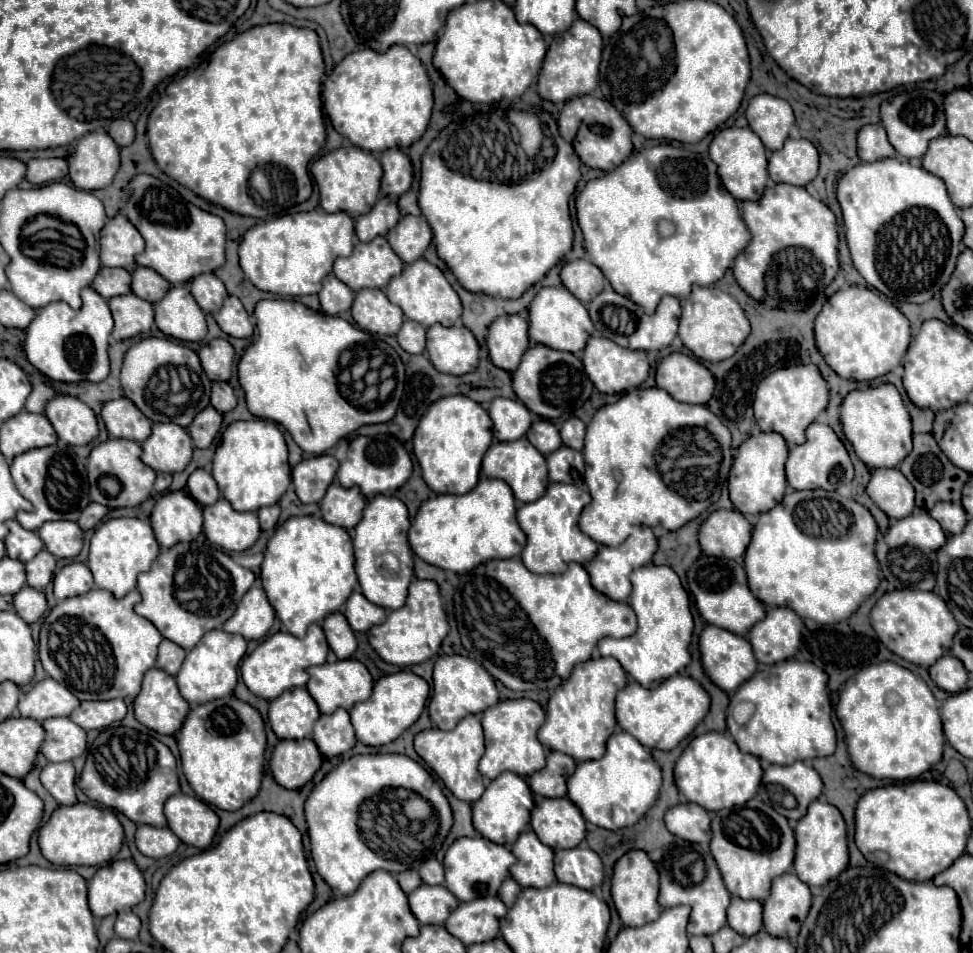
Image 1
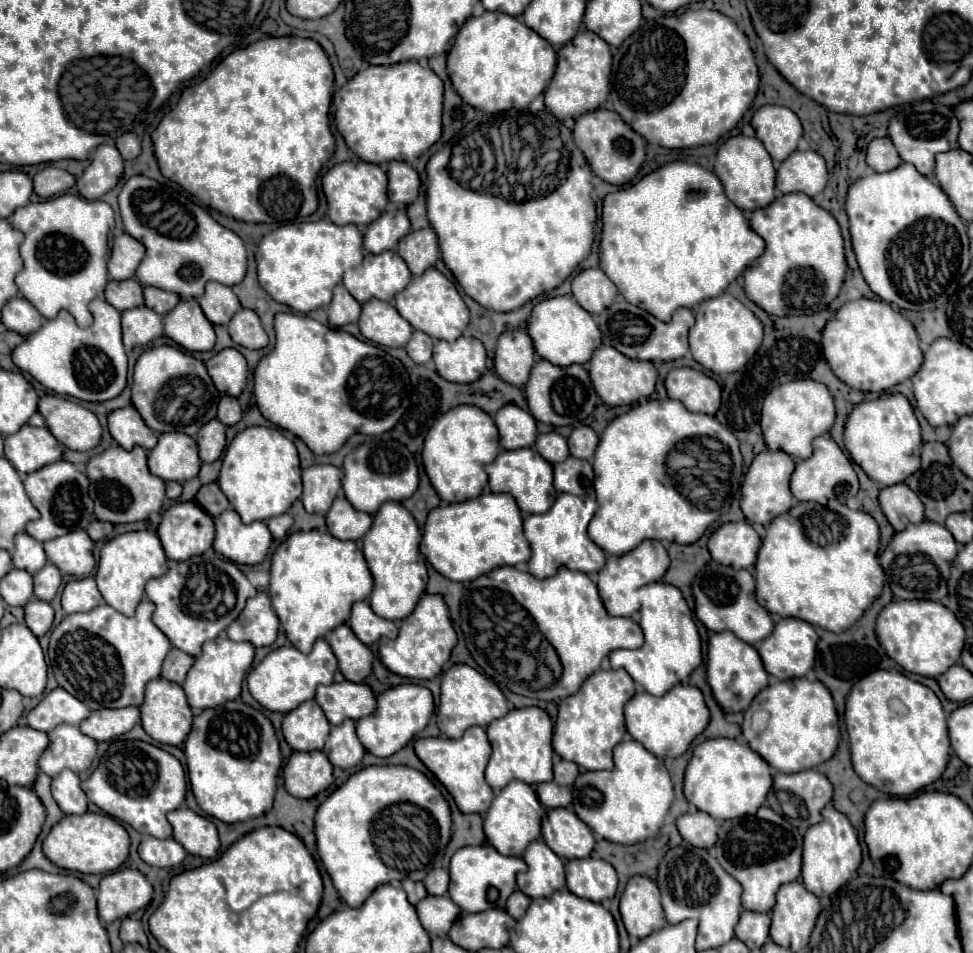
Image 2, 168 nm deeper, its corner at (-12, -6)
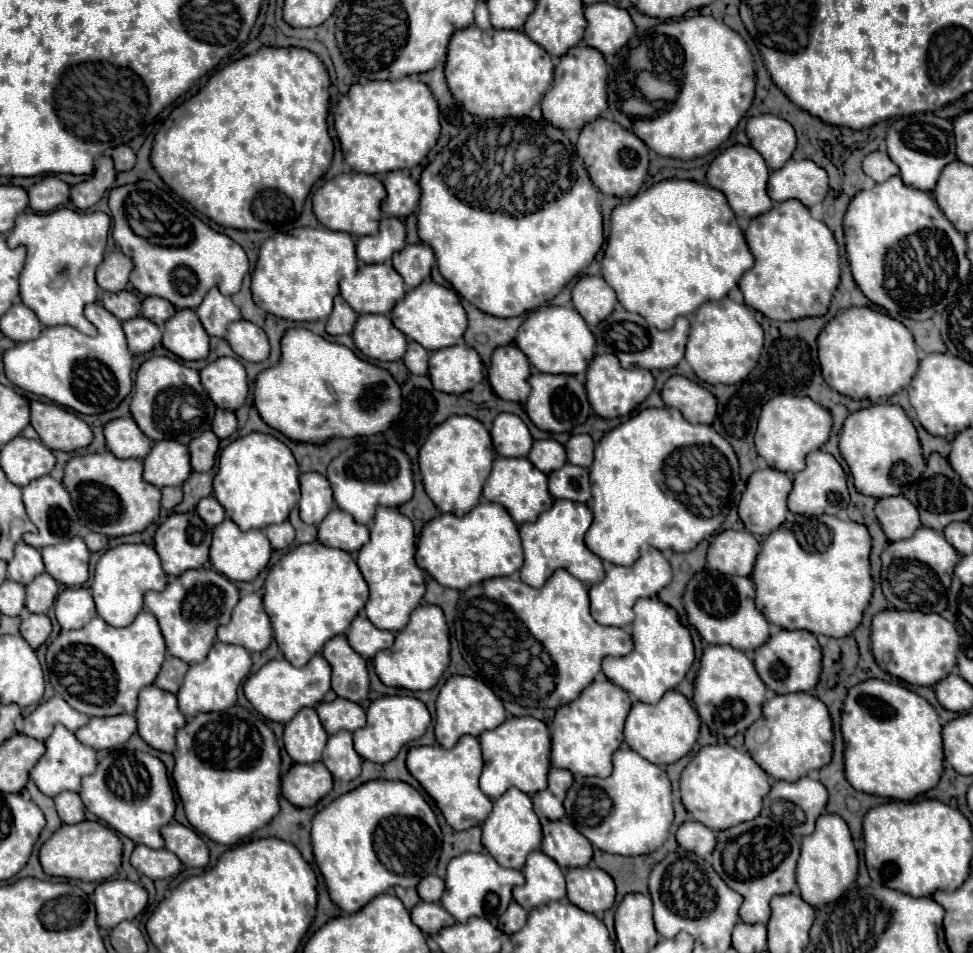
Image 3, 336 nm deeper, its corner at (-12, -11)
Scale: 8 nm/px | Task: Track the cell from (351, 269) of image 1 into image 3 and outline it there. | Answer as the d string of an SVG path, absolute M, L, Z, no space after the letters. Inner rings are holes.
M391 262L361 264L353 278L341 280L341 296L357 314L389 314L405 296L405 282Z

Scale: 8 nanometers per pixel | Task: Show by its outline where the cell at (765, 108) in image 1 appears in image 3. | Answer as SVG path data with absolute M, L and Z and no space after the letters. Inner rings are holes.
M759 114L747 122L751 146L765 158L771 170L781 168L793 154L797 140L793 126L773 114Z

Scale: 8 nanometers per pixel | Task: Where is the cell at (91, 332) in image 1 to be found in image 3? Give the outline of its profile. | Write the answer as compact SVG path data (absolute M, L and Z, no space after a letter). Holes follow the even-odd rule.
M89 304L85 316L97 328L95 338L81 334L73 326L43 328L37 340L15 344L5 352L3 364L7 378L27 392L45 396L81 414L101 414L117 408L133 386L131 354L121 322L101 304Z

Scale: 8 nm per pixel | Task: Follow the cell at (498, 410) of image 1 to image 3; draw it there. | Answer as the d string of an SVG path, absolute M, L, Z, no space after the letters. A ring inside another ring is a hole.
M499 414L491 428L495 452L501 456L527 456L533 436L527 424L515 414Z

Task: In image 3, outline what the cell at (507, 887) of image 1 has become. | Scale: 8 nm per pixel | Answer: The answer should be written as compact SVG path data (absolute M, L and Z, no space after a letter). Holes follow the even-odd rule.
M513 900L509 904L509 908L505 910L505 914L499 918L499 928L507 934L513 934L513 932L521 930L525 926L525 922L527 922L527 910Z

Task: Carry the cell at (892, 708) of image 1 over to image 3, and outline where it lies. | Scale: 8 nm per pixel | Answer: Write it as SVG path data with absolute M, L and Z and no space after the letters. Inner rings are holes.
M865 680L853 686L841 714L845 738L845 776L855 790L913 800L937 786L943 772L941 722L935 708L913 690L885 680Z

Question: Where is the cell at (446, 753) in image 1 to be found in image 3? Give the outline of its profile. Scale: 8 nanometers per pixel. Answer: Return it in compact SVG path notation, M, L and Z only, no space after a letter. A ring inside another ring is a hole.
M463 736L451 750L441 746L415 746L407 754L407 768L419 780L419 784L429 792L429 796L437 802L445 820L455 830L481 826L489 816L493 804L479 788L479 776L483 770L479 738Z

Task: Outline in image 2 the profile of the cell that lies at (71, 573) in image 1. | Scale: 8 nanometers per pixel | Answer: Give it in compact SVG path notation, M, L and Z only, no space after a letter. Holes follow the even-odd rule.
M93 577L69 581L61 595L61 607L67 615L79 613L79 611L83 611L83 613L91 611L93 607L97 607L101 603L103 603L103 597L101 597Z

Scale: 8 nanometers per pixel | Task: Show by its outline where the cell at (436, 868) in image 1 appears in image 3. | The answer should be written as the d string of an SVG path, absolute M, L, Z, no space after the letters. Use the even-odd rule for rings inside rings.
M437 874L425 876L425 880L421 880L421 884L417 886L417 892L425 902L439 902L443 896L443 890L445 890L445 882Z

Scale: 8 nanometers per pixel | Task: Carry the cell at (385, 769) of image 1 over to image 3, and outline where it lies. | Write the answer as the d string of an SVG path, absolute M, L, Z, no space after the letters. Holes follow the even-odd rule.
M369 780L369 782L365 782L365 784L361 784L361 786L357 786L355 790L351 790L351 792L347 792L347 794L343 794L343 796L339 796L339 798L335 798L329 806L325 806L323 810L319 810L315 816L313 816L313 830L311 830L311 842L313 842L313 852L315 852L315 860L317 860L317 866L319 866L319 870L323 872L323 876L325 876L325 882L327 882L327 888L329 888L329 896L331 896L331 900L341 908L341 910L345 910L345 912L349 912L349 914L353 914L353 912L357 912L357 910L361 910L371 898L375 898L375 896L379 896L379 894L383 894L383 892L387 892L387 890L391 890L393 886L403 886L403 888L411 888L411 886L417 886L419 882L421 882L421 878L423 878L423 874L427 872L427 868L429 866L413 866L413 862L411 862L411 870L407 872L407 876L405 876L405 872L403 874L395 874L393 870L387 870L385 866L383 866L383 860L381 860L381 854L389 854L391 850L435 850L435 868L437 868L437 860L439 860L439 852L441 852L441 840L437 842L435 840L440 839L442 837L441 828L439 828L439 824L437 824L437 816L435 816L435 812L433 812L433 808L431 808L431 804L425 800L425 796L419 792L419 790L415 790L411 784L407 784L407 782L401 782L401 780ZM379 822L383 822L383 826L391 826L391 822L395 824L395 828L393 828L393 832L389 830L389 828L383 828L383 830L377 830L377 834L375 834L375 828L379 826Z

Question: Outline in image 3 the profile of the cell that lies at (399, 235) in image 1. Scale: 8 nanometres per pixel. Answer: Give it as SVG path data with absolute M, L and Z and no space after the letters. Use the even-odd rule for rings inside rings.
M407 244L401 252L393 254L393 268L403 276L409 288L415 288L431 274L435 254L429 244Z

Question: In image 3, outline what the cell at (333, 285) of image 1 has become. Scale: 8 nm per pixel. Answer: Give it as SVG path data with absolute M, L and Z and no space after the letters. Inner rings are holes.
M335 296L335 308L327 320L327 332L331 336L351 334L355 322L357 322L357 316L359 314L343 300L343 296Z

